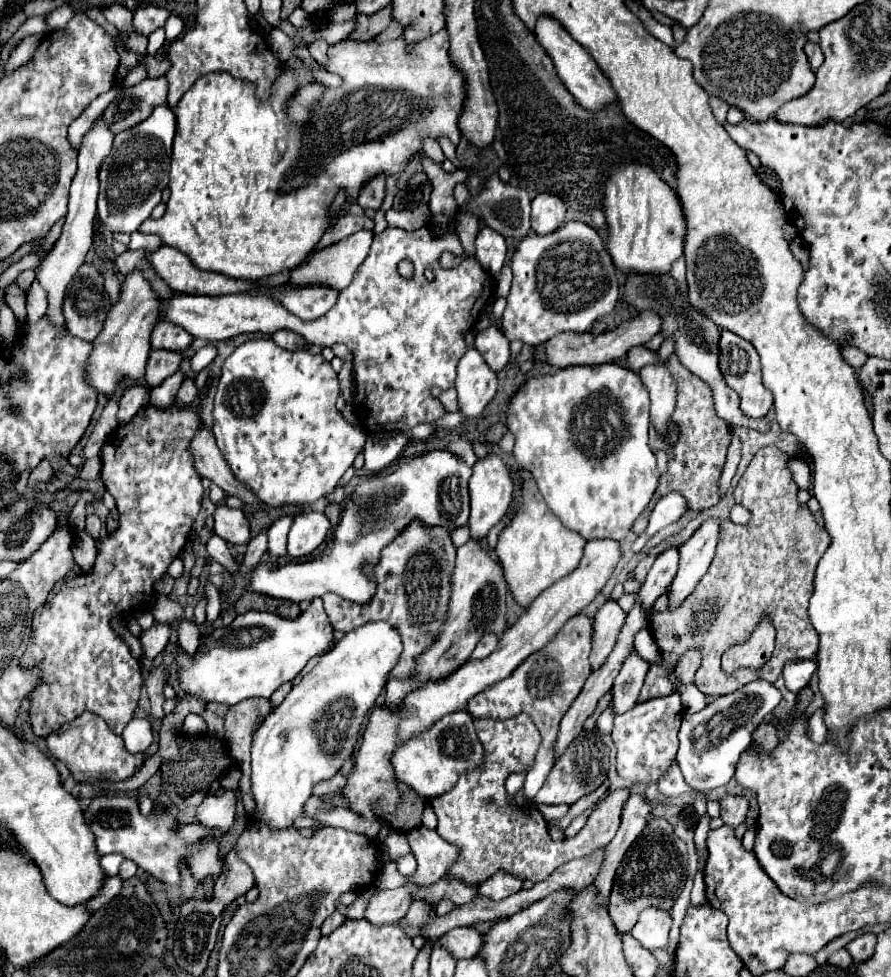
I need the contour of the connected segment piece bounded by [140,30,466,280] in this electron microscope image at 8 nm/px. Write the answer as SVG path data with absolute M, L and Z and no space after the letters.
M442 30L414 44L402 38L382 44L374 38L366 42L346 38L330 46L328 64L320 68L338 74L342 86L326 86L322 100L314 104L304 126L296 126L286 110L300 86L316 82L306 64L298 70L284 68L268 100L258 100L252 82L238 80L228 72L212 72L198 78L174 110L176 138L166 212L158 220L142 222L140 232L156 234L162 246L184 252L196 268L230 278L262 280L298 268L330 228L330 206L340 190L348 208L374 176L402 174L408 162L422 152L424 138L448 138L458 146L458 118L466 100L466 80L450 60L450 38L446 36L448 32Z

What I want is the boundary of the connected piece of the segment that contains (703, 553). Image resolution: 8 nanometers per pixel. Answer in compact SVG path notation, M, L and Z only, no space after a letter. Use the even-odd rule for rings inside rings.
M706 520L700 530L680 548L680 566L668 588L668 610L676 610L692 594L700 578L706 574L720 532L718 520Z

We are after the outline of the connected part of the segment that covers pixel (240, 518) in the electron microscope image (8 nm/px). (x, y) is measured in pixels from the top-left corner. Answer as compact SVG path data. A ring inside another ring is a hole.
M220 504L214 510L214 532L218 536L222 536L226 542L232 544L248 544L252 540L252 532L250 532L250 522L244 516L242 510L236 508L228 508L224 504Z

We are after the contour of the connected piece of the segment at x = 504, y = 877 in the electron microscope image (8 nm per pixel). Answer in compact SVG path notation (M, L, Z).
M498 872L494 874L490 880L486 880L484 884L478 886L478 894L480 896L490 896L492 900L504 900L506 896L518 892L522 888L522 880L506 874L506 872Z

